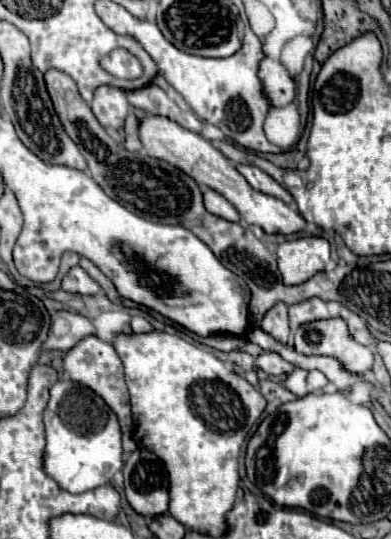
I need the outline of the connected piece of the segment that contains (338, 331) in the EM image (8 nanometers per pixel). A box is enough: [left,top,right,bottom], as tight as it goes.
[294,318,374,374]

